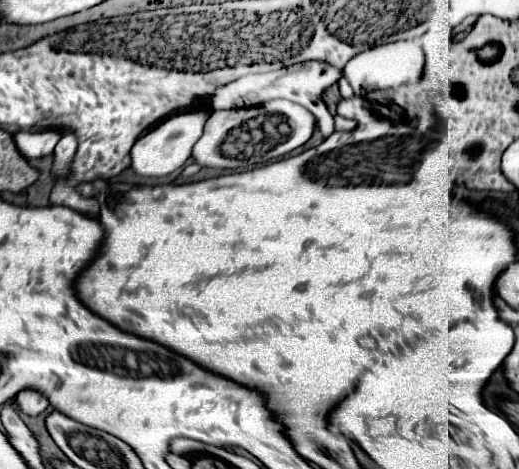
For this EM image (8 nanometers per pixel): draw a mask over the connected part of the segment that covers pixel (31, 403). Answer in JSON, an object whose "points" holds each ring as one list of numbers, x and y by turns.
{"points":[[22,390,16,396,16,404,18,404,20,412,24,412,28,416,38,416,48,408,48,398,44,398,36,390]]}

